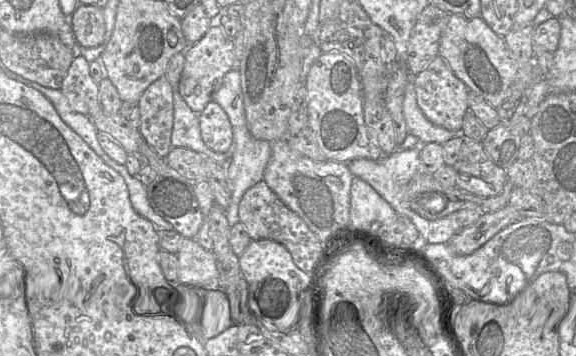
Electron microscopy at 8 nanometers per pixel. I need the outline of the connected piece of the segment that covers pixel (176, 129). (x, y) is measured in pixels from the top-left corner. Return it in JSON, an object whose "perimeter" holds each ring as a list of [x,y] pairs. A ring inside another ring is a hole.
{"perimeter":[[[178,85],[172,87],[174,100],[174,125],[171,136],[172,147],[190,148],[219,164],[227,165],[230,153],[217,153],[203,141],[199,125],[199,114],[194,112],[179,93]]]}

